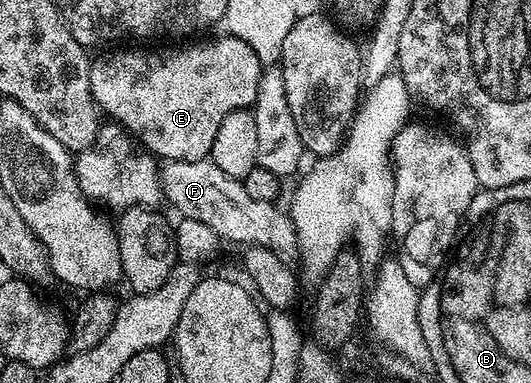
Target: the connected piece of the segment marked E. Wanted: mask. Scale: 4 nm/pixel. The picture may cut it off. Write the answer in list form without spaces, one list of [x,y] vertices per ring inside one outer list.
[[[219,35],[211,45],[190,45],[187,49],[124,49],[89,62],[94,104],[111,122],[129,131],[155,158],[164,161],[202,163],[211,156],[213,141],[225,117],[255,104],[264,70],[260,59],[238,38]]]

